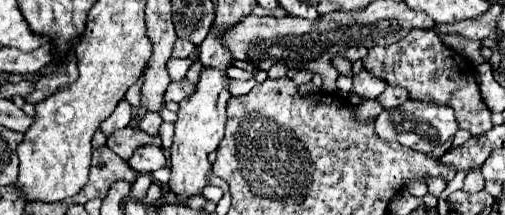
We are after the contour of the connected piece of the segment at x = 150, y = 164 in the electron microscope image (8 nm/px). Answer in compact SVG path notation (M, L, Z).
M140 148L140 152L136 152L136 156L132 156L132 160L128 164L138 174L144 174L144 172L152 174L158 168L166 166L166 156L164 156L162 148Z

